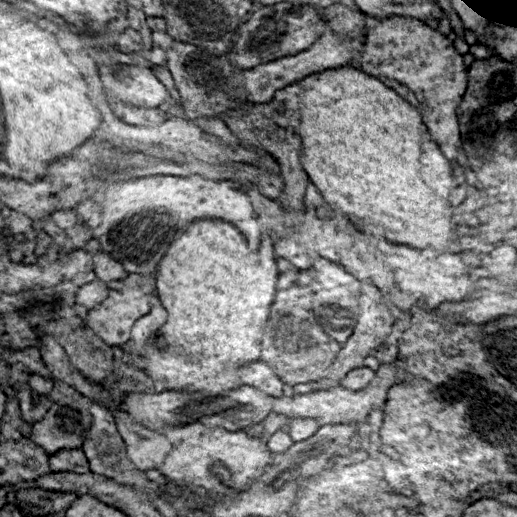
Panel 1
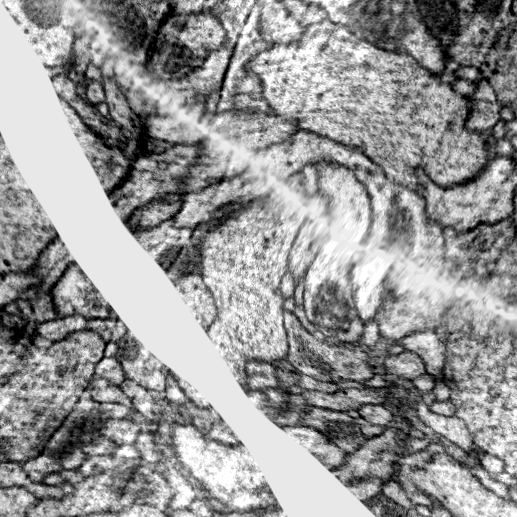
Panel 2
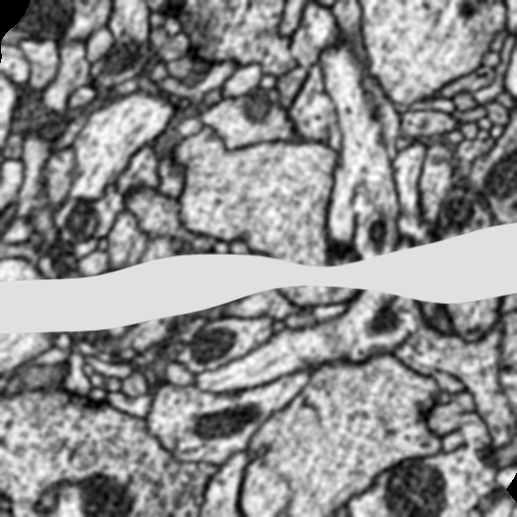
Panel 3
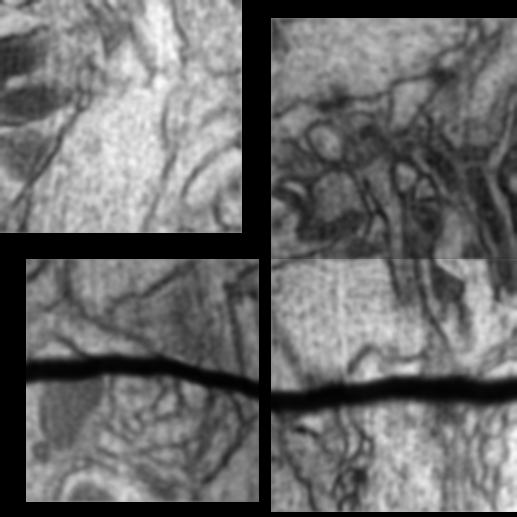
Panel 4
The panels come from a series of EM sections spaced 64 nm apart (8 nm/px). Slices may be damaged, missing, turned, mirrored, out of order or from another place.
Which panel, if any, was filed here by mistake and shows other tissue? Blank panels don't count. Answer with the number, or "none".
none

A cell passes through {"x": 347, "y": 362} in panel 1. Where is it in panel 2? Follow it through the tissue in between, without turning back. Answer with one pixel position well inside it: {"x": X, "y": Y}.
{"x": 343, "y": 191}

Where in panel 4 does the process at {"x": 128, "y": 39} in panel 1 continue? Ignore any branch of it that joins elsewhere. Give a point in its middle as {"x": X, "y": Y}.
{"x": 171, "y": 454}

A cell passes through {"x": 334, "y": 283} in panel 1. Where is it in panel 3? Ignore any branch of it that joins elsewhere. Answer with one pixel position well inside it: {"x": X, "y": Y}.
{"x": 215, "y": 344}

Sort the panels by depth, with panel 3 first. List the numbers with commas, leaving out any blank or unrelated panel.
3, 2, 4, 1

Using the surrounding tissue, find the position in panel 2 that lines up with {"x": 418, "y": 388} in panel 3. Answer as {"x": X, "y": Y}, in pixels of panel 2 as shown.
{"x": 275, "y": 69}

